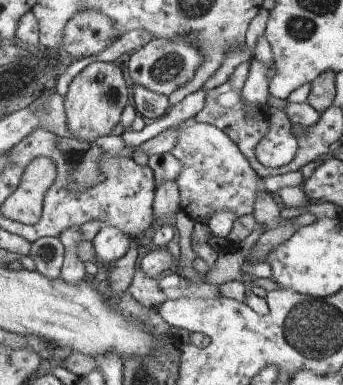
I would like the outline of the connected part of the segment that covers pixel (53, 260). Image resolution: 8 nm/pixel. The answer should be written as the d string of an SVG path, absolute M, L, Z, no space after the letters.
M43 237L31 244L28 255L36 265L36 271L54 280L62 274L64 266L64 246L58 237Z

